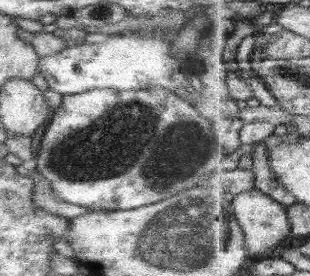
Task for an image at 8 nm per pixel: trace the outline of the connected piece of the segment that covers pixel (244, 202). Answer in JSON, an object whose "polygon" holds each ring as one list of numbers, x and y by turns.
{"polygon":[[251,188,249,191,236,195,232,202,235,206,235,215,246,231,247,249,251,252,251,255,268,254,273,249,281,247,281,243,293,234,287,211,288,207,259,188]]}

